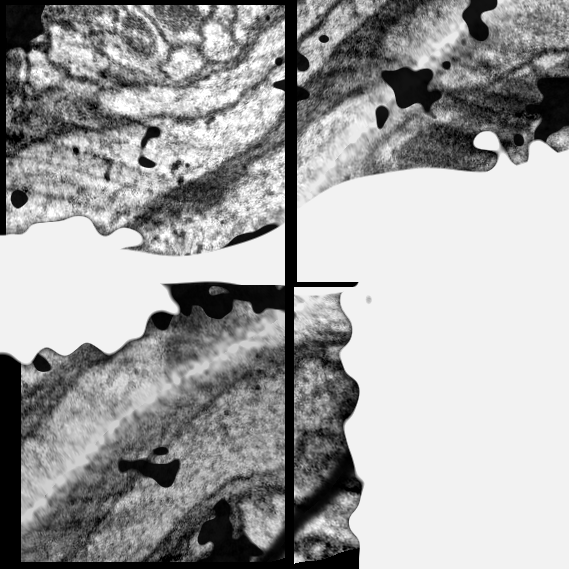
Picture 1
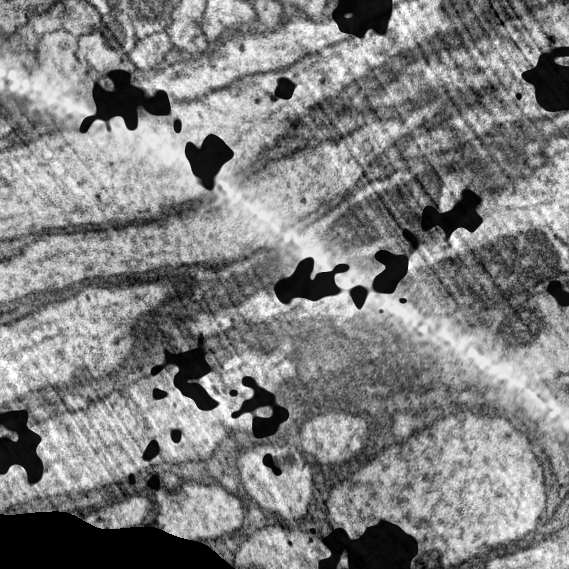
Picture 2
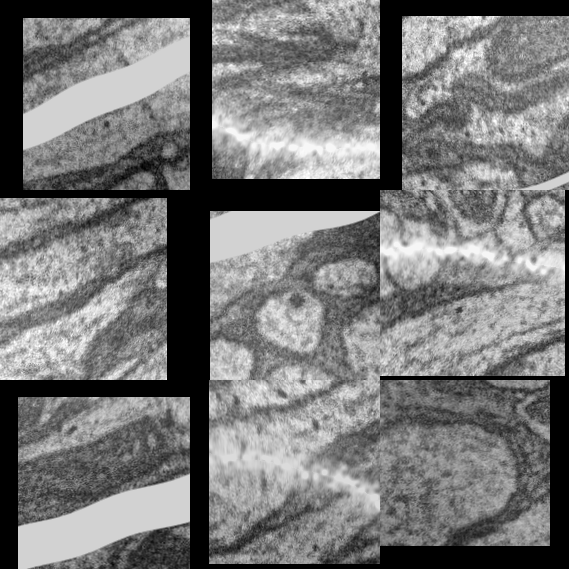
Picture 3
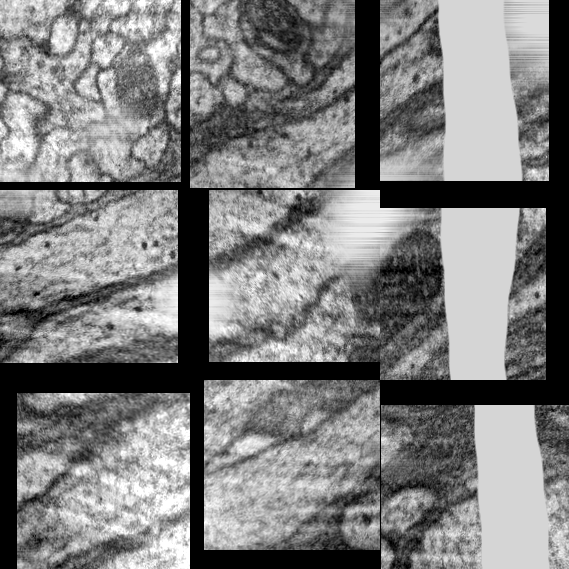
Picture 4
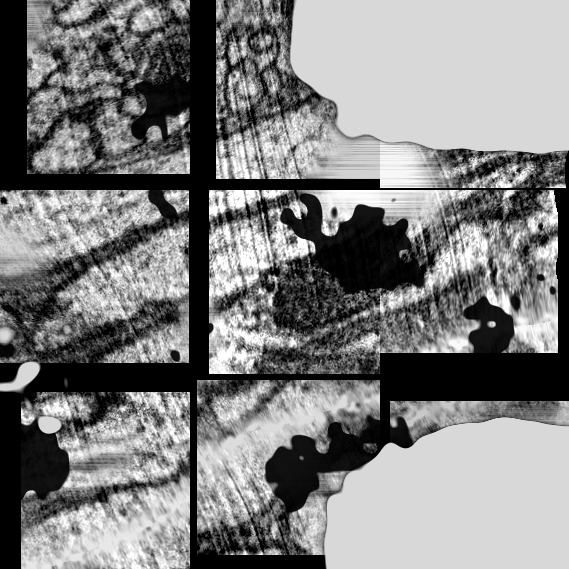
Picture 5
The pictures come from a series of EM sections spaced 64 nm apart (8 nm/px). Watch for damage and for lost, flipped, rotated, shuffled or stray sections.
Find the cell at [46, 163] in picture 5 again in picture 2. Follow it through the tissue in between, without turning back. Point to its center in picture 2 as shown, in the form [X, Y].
[58, 72]

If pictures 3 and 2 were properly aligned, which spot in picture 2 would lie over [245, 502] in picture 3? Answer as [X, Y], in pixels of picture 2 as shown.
[256, 135]

